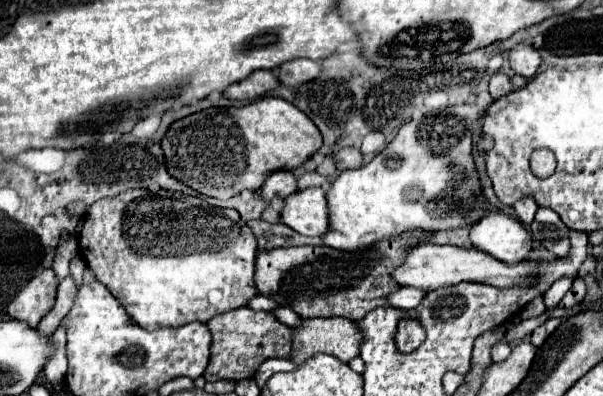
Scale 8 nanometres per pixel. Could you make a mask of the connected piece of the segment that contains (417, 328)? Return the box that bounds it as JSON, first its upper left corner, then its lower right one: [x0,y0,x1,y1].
[395,320,425,352]

